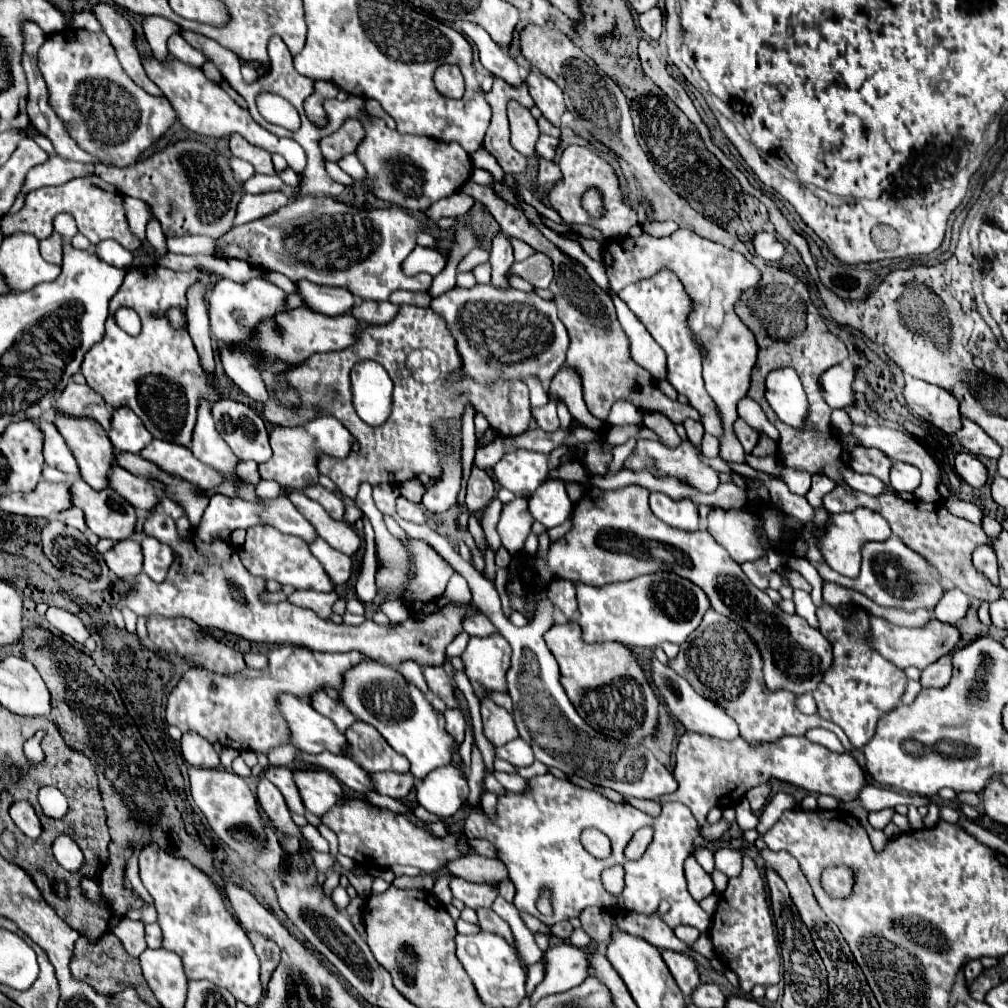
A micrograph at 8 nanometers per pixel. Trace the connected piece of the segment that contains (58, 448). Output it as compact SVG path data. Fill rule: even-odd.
M39 420L41 430L45 432L45 446L43 446L43 456L45 462L65 474L79 474L79 466L69 450L69 446L65 444L63 436L59 434L57 426L45 420Z

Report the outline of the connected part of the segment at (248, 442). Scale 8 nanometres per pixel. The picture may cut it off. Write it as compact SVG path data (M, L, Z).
M225 398L211 406L211 414L217 432L229 444L237 458L253 460L257 464L267 462L271 458L265 422L249 406Z

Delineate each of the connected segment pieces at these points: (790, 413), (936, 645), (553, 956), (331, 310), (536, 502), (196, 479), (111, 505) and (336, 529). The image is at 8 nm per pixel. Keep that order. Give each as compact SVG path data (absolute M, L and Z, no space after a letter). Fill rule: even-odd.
M791 368L773 370L765 382L765 398L771 408L781 414L785 424L799 428L807 414L807 396L801 388L797 372Z
M869 614L869 622L871 622L871 632L869 632L869 640L867 640L869 646L901 670L909 668L909 666L923 670L925 666L937 662L941 656L949 654L955 648L955 644L959 642L957 628L941 624L937 620L931 620L925 628L903 628L903 626L891 624L885 618L877 618L877 616Z
M555 944L543 952L545 960L545 978L537 984L531 1004L537 1004L543 996L557 994L579 986L587 976L585 968L589 964L587 950L573 944Z
M301 280L299 294L307 300L311 310L317 310L325 316L339 316L349 312L357 298L347 288L333 288L333 286L317 286L313 282Z
M547 480L528 499L528 509L537 522L550 529L563 524L569 518L573 503L561 480Z
M153 440L145 452L141 452L143 458L153 460L161 464L161 468L169 468L169 472L177 472L183 480L189 480L193 484L201 484L201 488L211 490L223 482L223 476L215 470L203 464L189 452L189 448L173 444L173 442L163 442L163 440Z
M75 480L71 486L71 502L73 506L81 508L83 514L85 514L85 522L87 522L87 528L91 532L95 532L99 538L111 538L115 542L119 540L125 540L125 538L131 538L133 532L135 532L135 522L137 522L137 516L135 516L135 508L125 502L113 488L105 488L105 490L93 490L87 482L83 480Z
M293 490L289 492L289 500L295 504L295 508L315 526L317 534L327 542L331 544L333 548L337 548L339 552L347 554L347 556L353 556L359 546L361 546L361 540L357 536L357 532L353 530L353 526L349 526L345 520L337 522L333 520L321 504L309 500L301 490Z

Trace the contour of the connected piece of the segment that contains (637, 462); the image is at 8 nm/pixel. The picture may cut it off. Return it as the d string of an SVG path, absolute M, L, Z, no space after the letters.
M637 440L637 446L633 450L633 454L623 462L621 470L633 470L633 472L649 472L655 470L659 476L673 476L679 478L683 482L687 482L689 486L693 486L699 492L715 492L719 486L719 476L713 468L705 466L699 460L699 450L689 444L687 440L681 442L677 448L667 448L665 444L657 442L657 440Z

